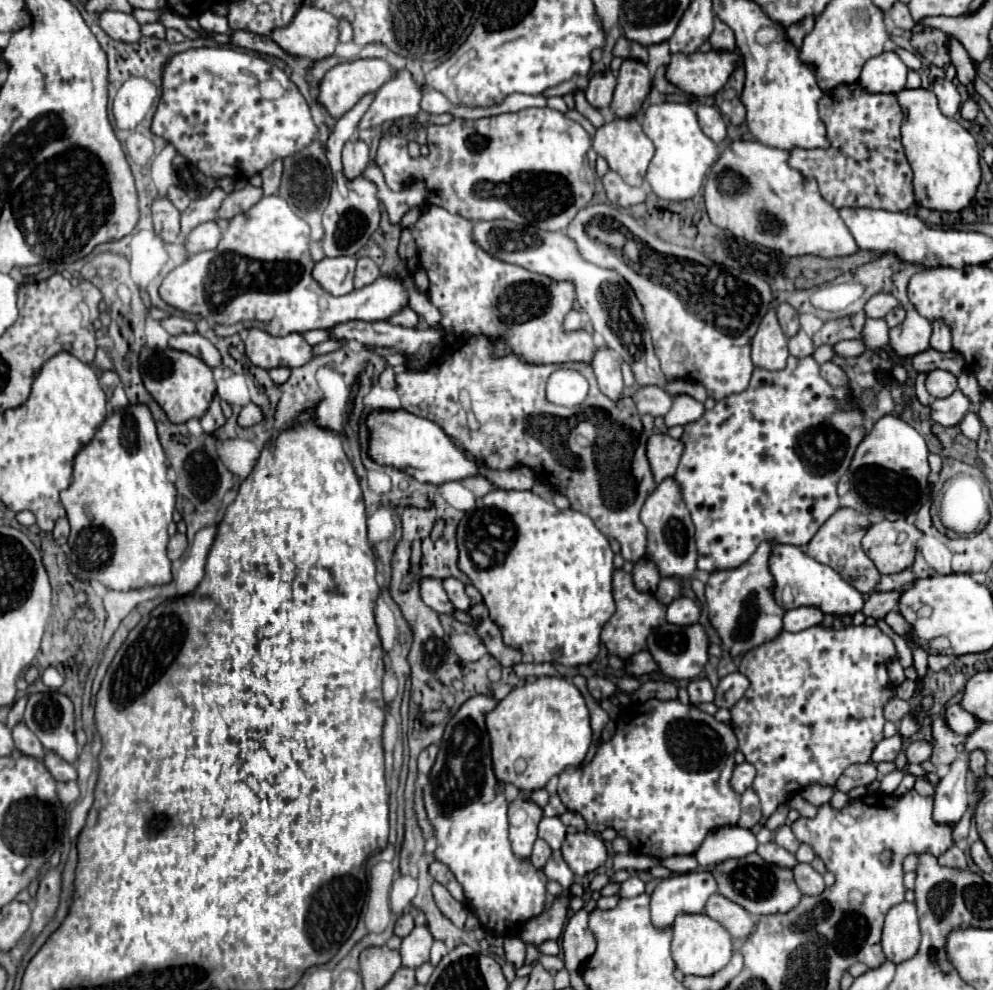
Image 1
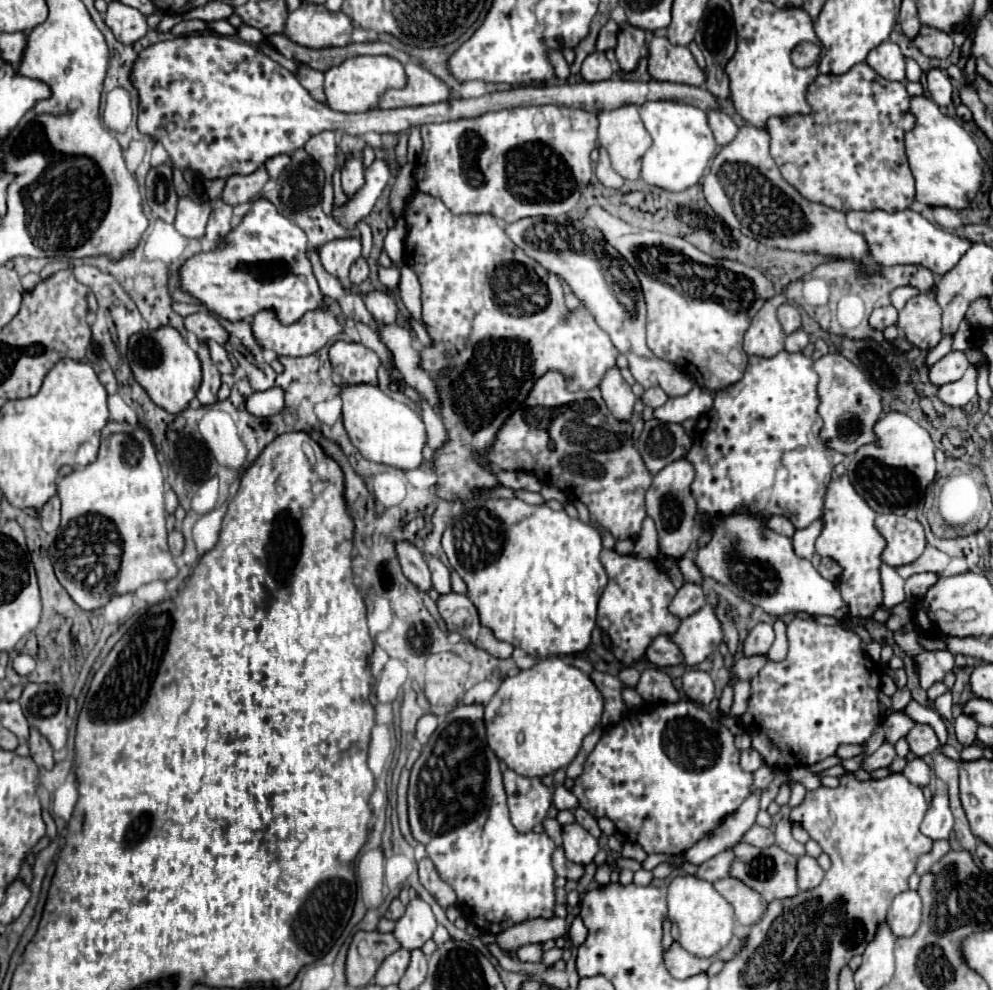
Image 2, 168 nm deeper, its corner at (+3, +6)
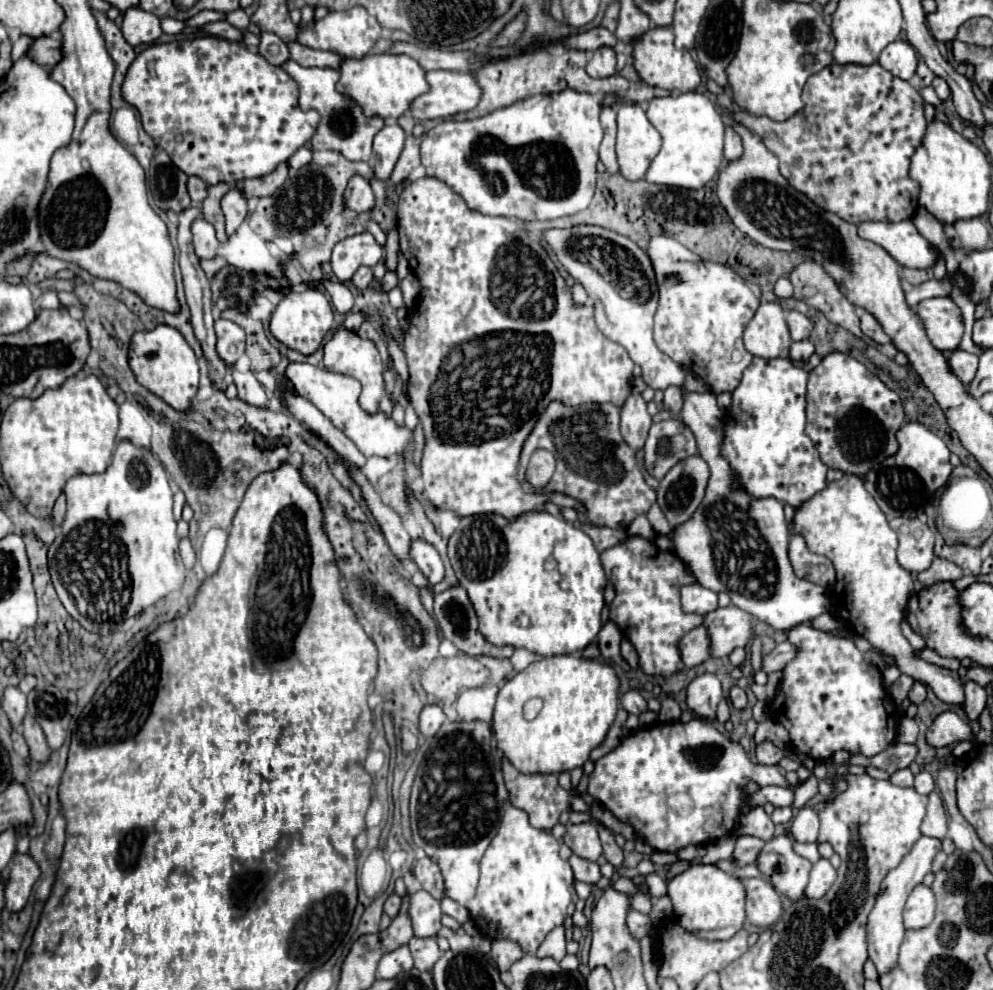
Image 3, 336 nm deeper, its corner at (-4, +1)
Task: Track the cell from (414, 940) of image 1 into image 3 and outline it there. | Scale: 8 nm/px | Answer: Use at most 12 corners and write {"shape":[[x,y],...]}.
{"shape":[[426,890],[410,896],[414,934],[436,936],[440,902]]}

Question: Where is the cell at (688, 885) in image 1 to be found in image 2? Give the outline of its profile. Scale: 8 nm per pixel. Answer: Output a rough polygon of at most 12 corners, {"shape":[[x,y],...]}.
{"shape":[[723,851],[697,869],[695,877],[715,883],[729,875],[733,851]]}

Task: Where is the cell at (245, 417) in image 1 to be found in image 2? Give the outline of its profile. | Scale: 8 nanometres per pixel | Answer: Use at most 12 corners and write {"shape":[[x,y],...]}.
{"shape":[[279,387],[253,393],[245,407],[255,417],[271,417],[283,407]]}

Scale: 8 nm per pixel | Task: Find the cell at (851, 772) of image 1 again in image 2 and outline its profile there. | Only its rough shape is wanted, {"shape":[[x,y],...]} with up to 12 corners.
{"shape":[[883,743],[875,753],[863,757],[861,767],[871,773],[889,767],[895,747]]}

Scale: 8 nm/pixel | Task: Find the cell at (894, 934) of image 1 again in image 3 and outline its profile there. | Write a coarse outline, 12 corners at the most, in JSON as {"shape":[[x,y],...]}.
{"shape":[[918,884],[904,908],[908,930],[928,926],[936,910],[934,892]]}

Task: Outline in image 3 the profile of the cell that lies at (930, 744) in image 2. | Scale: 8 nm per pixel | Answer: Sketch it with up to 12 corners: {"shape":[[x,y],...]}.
{"shape":[[946,710],[928,728],[926,740],[934,748],[962,740],[974,744],[968,720]]}

